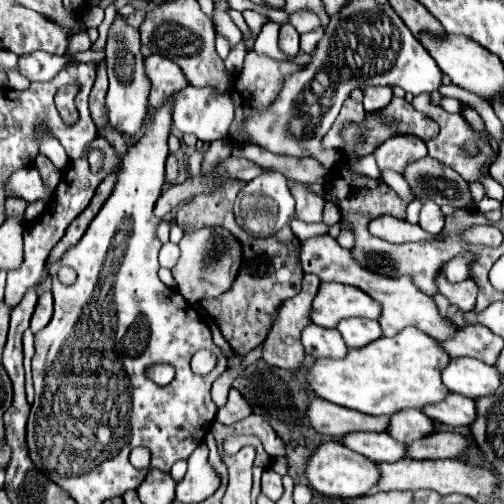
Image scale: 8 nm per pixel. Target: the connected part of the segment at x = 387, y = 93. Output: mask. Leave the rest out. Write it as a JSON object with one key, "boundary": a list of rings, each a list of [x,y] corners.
{"boundary":[[[370,85],[364,87],[364,109],[366,111],[378,111],[382,107],[386,107],[386,103],[390,103],[392,99],[392,89],[390,87],[378,87],[378,85]]]}

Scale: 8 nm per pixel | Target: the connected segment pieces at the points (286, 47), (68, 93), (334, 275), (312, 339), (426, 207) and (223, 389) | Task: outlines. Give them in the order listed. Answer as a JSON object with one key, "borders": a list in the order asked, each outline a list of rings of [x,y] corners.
{"borders":[[[[284,23],[280,27],[280,49],[286,55],[298,55],[298,37],[298,31],[290,23]]],[[[64,85],[56,93],[56,107],[66,123],[74,123],[78,119],[78,109],[74,105],[78,91],[80,91],[78,85]]],[[[318,235],[318,237],[302,241],[298,257],[300,257],[300,265],[302,265],[304,273],[314,273],[322,281],[334,281],[334,283],[354,285],[354,287],[362,289],[364,293],[368,293],[372,299],[376,299],[380,303],[380,307],[382,307],[382,315],[380,315],[378,321],[382,325],[382,333],[388,335],[388,337],[394,337],[404,327],[416,327],[416,329],[424,331],[426,335],[430,335],[436,341],[450,339],[452,331],[456,331],[456,327],[448,319],[442,319],[438,315],[438,307],[436,307],[434,299],[428,297],[428,295],[424,295],[414,285],[414,281],[412,281],[410,275],[386,277],[386,275],[368,271],[366,267],[360,267],[360,263],[356,263],[356,259],[352,259],[352,253],[348,249],[340,247],[336,243],[336,239],[332,239],[330,235]]],[[[306,325],[302,329],[302,345],[312,357],[344,357],[348,347],[336,329],[324,329],[320,325]]],[[[418,195],[418,199],[422,201],[422,209],[420,209],[420,227],[432,235],[438,235],[438,231],[442,231],[444,227],[444,215],[440,211],[440,207],[426,199],[426,195]]],[[[228,369],[224,371],[214,383],[212,383],[212,401],[222,407],[226,403],[226,397],[228,397],[228,389],[234,381],[234,377],[240,373],[240,369]]]]}

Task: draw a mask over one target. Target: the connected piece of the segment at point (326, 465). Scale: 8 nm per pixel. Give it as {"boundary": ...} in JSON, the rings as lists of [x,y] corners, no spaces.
{"boundary":[[[324,441],[320,443],[312,453],[310,453],[310,459],[306,463],[306,471],[304,471],[306,479],[308,479],[308,485],[326,495],[326,497],[346,497],[346,499],[352,499],[352,497],[360,497],[360,495],[366,495],[368,491],[374,489],[376,481],[378,481],[378,467],[374,465],[374,461],[366,459],[364,455],[360,453],[354,453],[350,451],[348,447],[344,447],[342,443],[336,443],[336,441]]]}

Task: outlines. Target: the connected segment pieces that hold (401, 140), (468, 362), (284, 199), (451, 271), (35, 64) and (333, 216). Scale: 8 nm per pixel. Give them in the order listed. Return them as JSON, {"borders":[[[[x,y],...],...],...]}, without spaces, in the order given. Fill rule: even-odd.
{"borders":[[[[396,135],[390,137],[386,143],[382,143],[376,151],[376,163],[380,171],[390,169],[390,171],[404,171],[410,163],[416,163],[428,155],[426,143],[418,137],[412,135]]],[[[454,357],[442,369],[442,383],[460,395],[478,399],[492,395],[500,385],[500,373],[472,357]]],[[[268,169],[256,179],[248,181],[236,199],[234,213],[236,213],[238,225],[244,227],[244,231],[248,231],[250,235],[256,235],[256,237],[274,235],[290,221],[290,215],[294,213],[294,199],[288,187],[288,179],[280,171]]],[[[458,255],[456,259],[452,259],[452,261],[448,261],[446,265],[444,265],[444,277],[450,281],[450,283],[458,283],[458,281],[464,281],[464,279],[468,279],[468,265],[470,265],[470,261],[472,261],[472,255]]],[[[36,51],[36,53],[22,55],[18,59],[18,71],[28,81],[48,81],[64,67],[66,61],[68,57],[64,59],[58,55],[48,55],[44,51]]],[[[328,202],[324,207],[323,222],[328,225],[334,225],[338,223],[340,219],[341,215],[338,207],[335,204]]]]}

